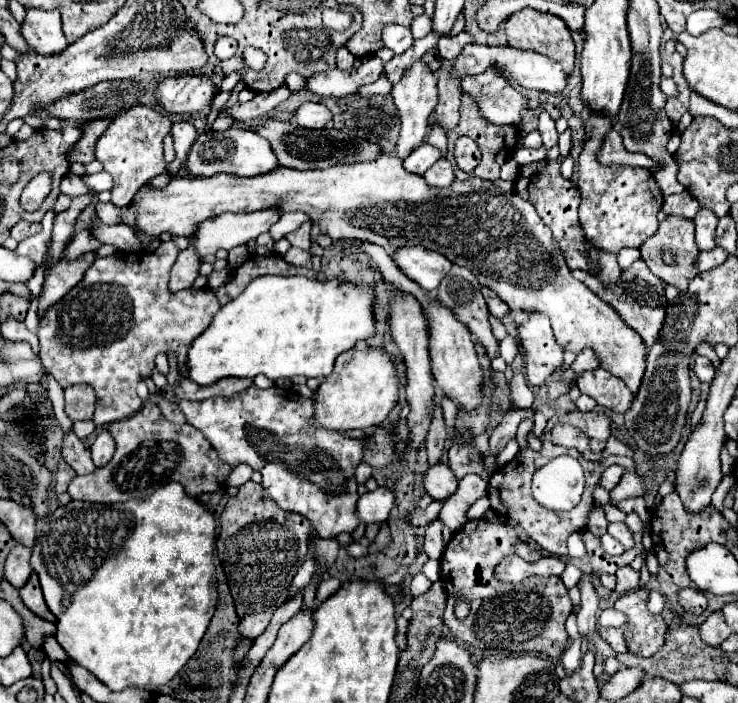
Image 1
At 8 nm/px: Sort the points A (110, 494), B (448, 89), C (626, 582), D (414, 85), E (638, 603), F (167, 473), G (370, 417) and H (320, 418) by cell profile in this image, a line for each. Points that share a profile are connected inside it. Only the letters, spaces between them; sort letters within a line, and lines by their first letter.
A F
B
C
D
E
G H

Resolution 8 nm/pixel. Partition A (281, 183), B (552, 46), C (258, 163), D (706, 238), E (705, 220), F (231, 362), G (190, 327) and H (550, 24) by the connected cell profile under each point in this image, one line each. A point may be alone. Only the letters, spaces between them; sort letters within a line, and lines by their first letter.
A
B H
C
D E
F
G

